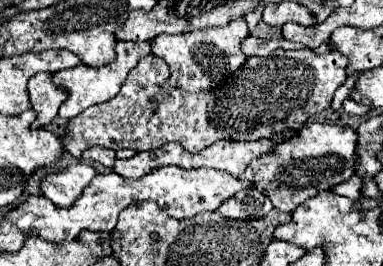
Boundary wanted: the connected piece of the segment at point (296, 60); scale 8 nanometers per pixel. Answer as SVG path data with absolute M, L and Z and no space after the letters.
M277 49L269 57L249 57L241 69L231 75L231 83L219 89L187 93L171 87L169 93L165 93L163 85L171 75L169 67L161 57L147 55L129 71L121 91L111 101L93 105L67 121L63 147L73 157L81 157L85 149L95 145L107 149L133 149L139 153L177 141L189 149L189 153L199 153L221 139L271 139L285 129L299 131L309 117L327 109L335 89L347 79L345 67L347 59L335 51L317 55L311 49Z

